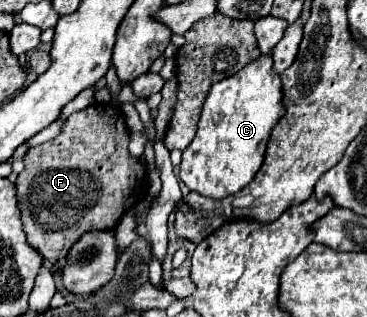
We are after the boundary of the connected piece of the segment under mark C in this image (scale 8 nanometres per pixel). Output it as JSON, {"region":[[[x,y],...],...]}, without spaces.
{"region":[[[260,55],[230,79],[214,83],[200,115],[194,141],[182,151],[180,179],[190,189],[210,199],[238,193],[258,173],[268,135],[282,117],[282,83],[272,73],[270,55]]]}

